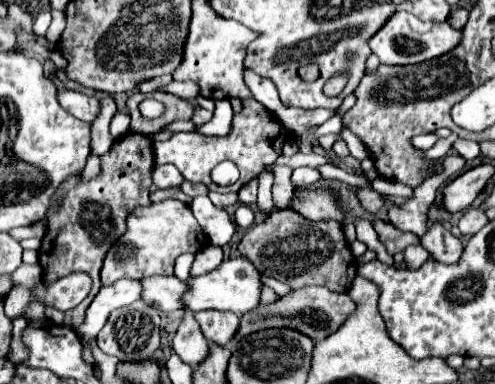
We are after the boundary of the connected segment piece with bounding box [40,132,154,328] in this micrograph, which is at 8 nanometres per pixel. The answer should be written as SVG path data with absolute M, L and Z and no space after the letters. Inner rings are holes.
M128 132L118 144L102 156L102 172L88 184L80 184L80 176L72 176L66 184L60 186L52 198L48 210L48 232L40 246L40 266L46 282L58 280L72 272L88 272L94 280L88 298L72 310L60 312L56 308L46 308L46 318L58 326L78 328L84 322L88 304L100 290L100 268L108 248L126 232L126 216L132 214L138 206L150 206L150 170L154 166L152 140L148 136ZM60 206L60 208L58 208Z

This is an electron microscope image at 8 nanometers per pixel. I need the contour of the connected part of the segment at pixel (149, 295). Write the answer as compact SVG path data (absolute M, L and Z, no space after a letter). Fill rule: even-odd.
M150 276L142 280L142 286L142 300L152 306L156 304L156 308L162 312L178 310L180 296L184 290L188 290L188 284L176 276Z

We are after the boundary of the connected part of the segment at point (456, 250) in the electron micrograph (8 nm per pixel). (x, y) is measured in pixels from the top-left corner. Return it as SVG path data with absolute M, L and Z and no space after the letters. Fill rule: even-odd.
M440 222L428 226L428 232L422 236L422 246L430 252L430 256L442 264L456 264L462 256L462 244L456 236L450 234Z

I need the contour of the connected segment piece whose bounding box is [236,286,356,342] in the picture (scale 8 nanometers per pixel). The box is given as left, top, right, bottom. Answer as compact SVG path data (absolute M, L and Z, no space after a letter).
M308 286L308 288L302 288L302 290L294 290L290 292L288 296L280 298L276 304L260 304L260 308L244 314L240 320L240 330L236 334L236 340L252 334L252 332L258 332L258 330L264 330L264 328L296 328L300 332L304 332L306 336L310 336L312 340L320 342L324 338L328 338L332 332L336 332L344 320L356 310L356 302L348 296L348 294L338 294L338 292L332 292L324 286Z

